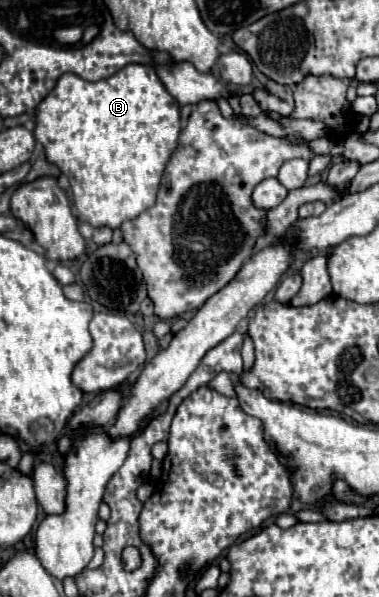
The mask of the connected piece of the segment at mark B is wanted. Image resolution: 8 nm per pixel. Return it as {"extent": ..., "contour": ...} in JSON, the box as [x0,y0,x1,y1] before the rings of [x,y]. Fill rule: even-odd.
{"extent":[34,64,180,230],"contour":[[[128,64],[114,76],[98,82],[86,82],[76,74],[62,74],[54,90],[38,104],[34,136],[44,146],[48,162],[58,166],[70,180],[78,220],[114,230],[156,202],[164,166],[180,136],[180,106],[148,64]]]}

